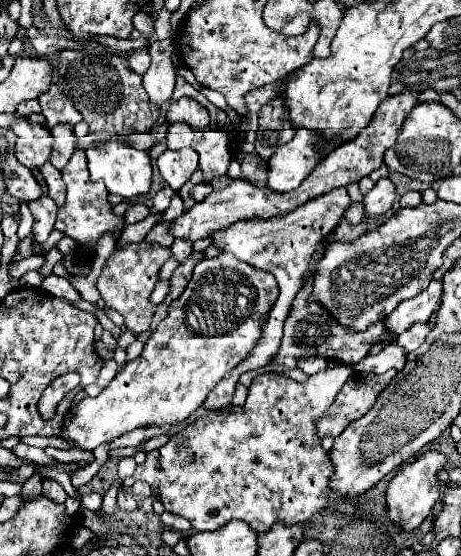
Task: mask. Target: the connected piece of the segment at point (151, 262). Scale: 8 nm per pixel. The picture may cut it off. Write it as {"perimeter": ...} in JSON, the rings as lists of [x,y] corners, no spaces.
{"perimeter":[[[143,239],[141,243],[117,245],[115,251],[109,255],[103,271],[101,271],[101,277],[97,283],[101,299],[105,301],[105,305],[109,309],[115,309],[125,317],[125,327],[129,331],[133,331],[135,335],[147,331],[151,325],[155,305],[151,303],[149,295],[151,295],[155,283],[159,281],[161,265],[169,257],[171,257],[171,247],[161,247],[159,243],[149,243],[147,239]]]}

